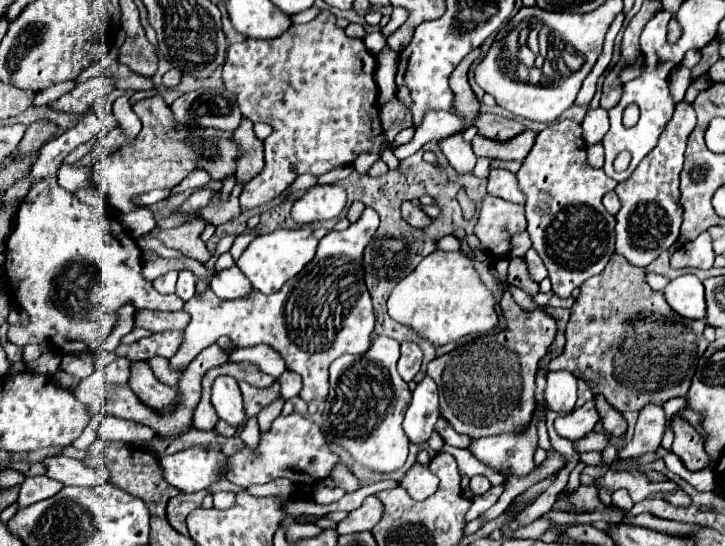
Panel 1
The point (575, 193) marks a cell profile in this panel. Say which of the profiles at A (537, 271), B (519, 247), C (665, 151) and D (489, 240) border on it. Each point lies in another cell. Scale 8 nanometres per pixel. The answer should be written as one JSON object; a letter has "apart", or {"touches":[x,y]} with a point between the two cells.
{"A":{"touches":[541,260]},"B":{"touches":[529,238]},"C":{"touches":[614,232]},"D":{"touches":[525,217]}}

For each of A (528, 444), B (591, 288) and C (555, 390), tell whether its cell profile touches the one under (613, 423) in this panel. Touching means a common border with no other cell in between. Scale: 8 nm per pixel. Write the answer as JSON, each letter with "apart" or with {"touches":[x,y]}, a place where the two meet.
{"A":"apart","B":{"touches":[608,402]},"C":"apart"}

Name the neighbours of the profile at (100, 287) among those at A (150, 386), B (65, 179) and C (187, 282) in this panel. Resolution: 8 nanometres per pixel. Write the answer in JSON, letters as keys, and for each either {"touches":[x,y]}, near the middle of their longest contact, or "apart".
{"A":"apart","B":{"touches":[57,182]},"C":{"touches":[179,297]}}

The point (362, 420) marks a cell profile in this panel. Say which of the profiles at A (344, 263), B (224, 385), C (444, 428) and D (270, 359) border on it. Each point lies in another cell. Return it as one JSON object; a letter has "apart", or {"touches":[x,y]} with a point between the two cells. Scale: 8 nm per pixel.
{"A":{"touches":[337,358]},"B":"apart","C":"apart","D":"apart"}

